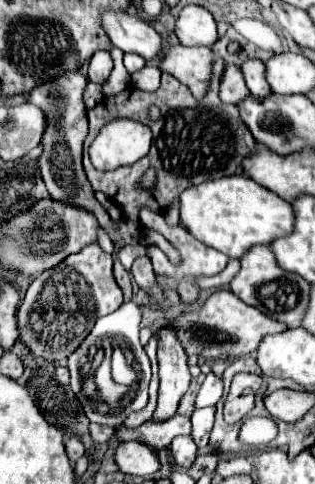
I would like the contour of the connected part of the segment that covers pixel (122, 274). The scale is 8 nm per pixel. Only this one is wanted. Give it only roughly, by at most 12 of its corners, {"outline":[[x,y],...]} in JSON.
{"outline":[[117,247],[115,259],[115,281],[121,287],[125,301],[131,299],[131,279],[129,273],[117,261]]}

